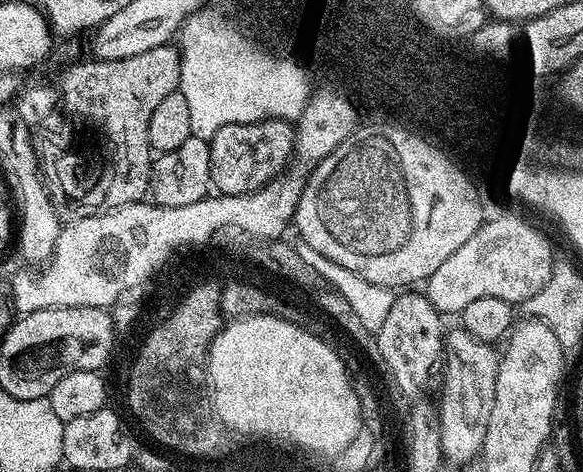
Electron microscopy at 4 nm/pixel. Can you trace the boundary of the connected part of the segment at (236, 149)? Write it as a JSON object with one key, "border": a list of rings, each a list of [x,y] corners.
{"border":[[[266,118],[252,124],[228,124],[208,141],[213,189],[218,194],[250,194],[286,169],[296,145],[296,130],[289,121]]]}

